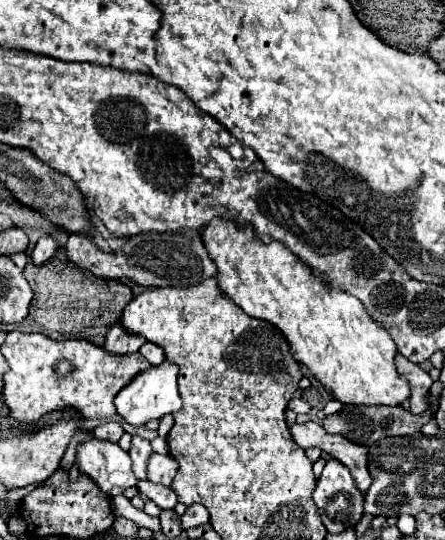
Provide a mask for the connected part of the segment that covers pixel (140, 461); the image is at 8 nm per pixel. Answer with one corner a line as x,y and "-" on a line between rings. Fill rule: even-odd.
132,437
132,449
130,449
130,457
132,457
132,467
134,467
134,475
138,479
146,479
146,465
148,459
152,455
152,445
150,441
142,439
142,437

